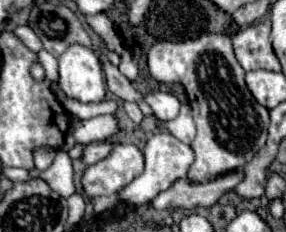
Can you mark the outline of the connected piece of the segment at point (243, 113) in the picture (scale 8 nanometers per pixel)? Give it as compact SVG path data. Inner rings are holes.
M202 33L196 39L188 41L158 41L148 51L148 69L150 75L160 83L182 83L192 107L194 123L196 123L196 137L192 141L192 149L196 153L196 161L192 163L188 177L196 183L210 181L226 171L242 169L264 145L268 139L268 109L262 107L250 93L250 89L244 83L242 67L238 59L234 57L232 41L226 33Z

